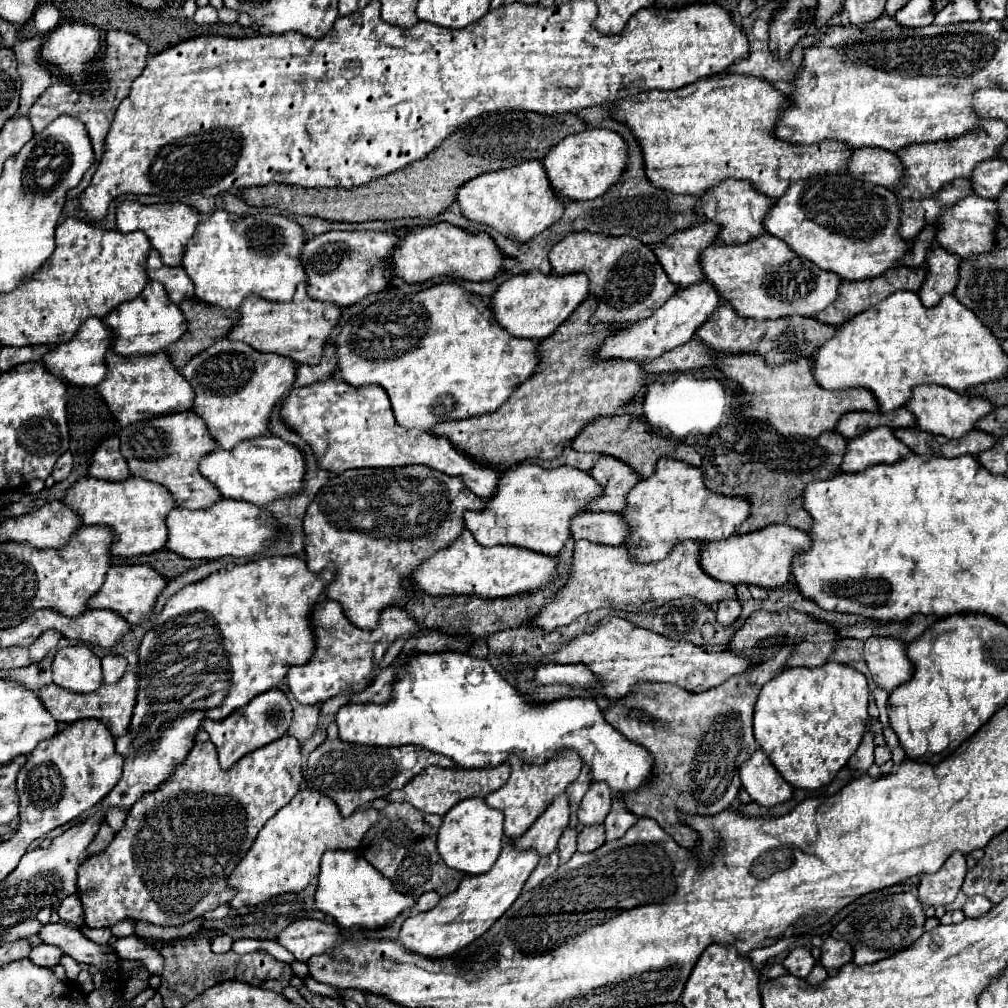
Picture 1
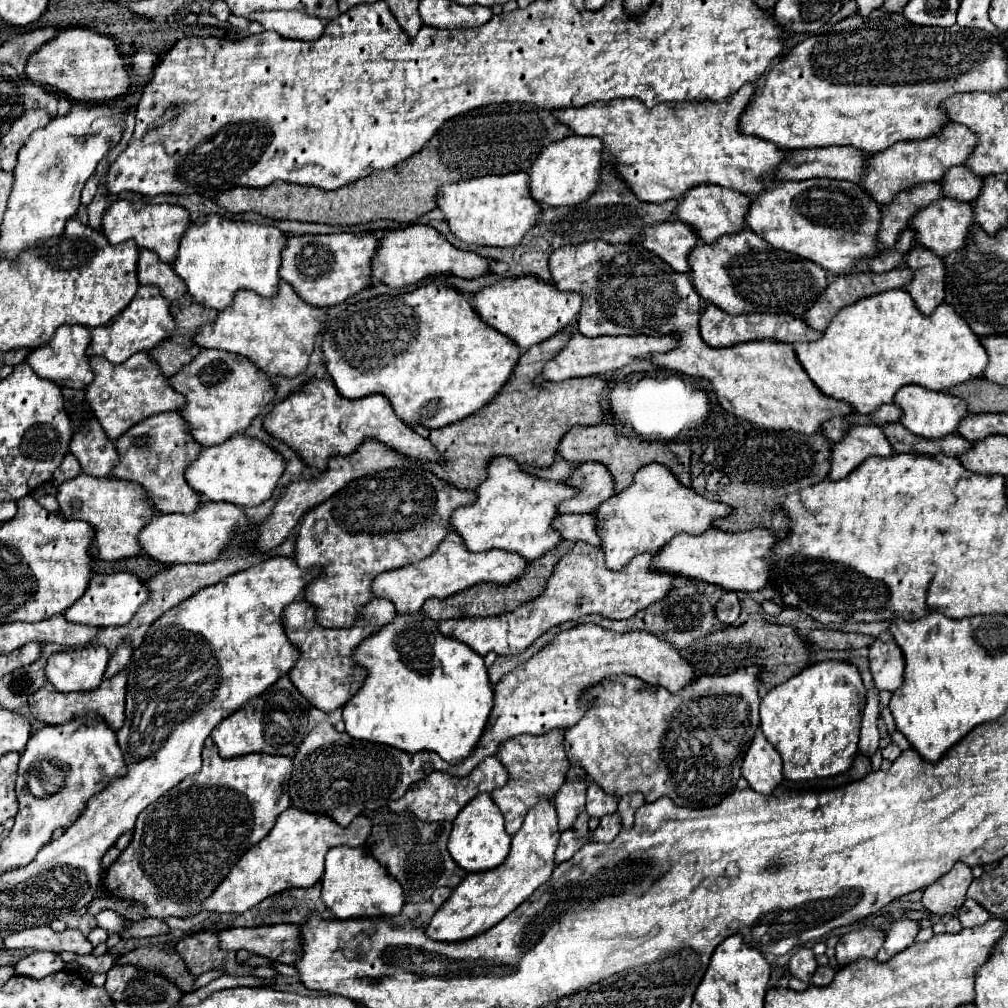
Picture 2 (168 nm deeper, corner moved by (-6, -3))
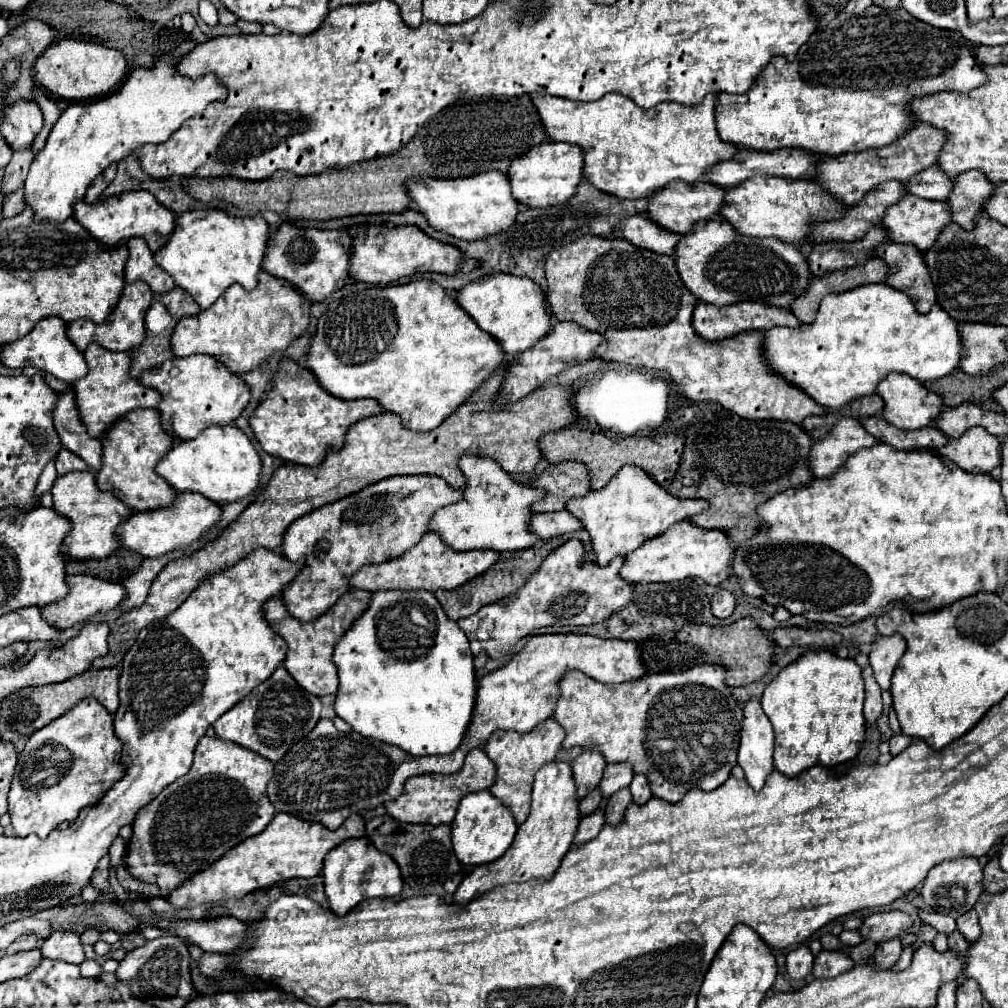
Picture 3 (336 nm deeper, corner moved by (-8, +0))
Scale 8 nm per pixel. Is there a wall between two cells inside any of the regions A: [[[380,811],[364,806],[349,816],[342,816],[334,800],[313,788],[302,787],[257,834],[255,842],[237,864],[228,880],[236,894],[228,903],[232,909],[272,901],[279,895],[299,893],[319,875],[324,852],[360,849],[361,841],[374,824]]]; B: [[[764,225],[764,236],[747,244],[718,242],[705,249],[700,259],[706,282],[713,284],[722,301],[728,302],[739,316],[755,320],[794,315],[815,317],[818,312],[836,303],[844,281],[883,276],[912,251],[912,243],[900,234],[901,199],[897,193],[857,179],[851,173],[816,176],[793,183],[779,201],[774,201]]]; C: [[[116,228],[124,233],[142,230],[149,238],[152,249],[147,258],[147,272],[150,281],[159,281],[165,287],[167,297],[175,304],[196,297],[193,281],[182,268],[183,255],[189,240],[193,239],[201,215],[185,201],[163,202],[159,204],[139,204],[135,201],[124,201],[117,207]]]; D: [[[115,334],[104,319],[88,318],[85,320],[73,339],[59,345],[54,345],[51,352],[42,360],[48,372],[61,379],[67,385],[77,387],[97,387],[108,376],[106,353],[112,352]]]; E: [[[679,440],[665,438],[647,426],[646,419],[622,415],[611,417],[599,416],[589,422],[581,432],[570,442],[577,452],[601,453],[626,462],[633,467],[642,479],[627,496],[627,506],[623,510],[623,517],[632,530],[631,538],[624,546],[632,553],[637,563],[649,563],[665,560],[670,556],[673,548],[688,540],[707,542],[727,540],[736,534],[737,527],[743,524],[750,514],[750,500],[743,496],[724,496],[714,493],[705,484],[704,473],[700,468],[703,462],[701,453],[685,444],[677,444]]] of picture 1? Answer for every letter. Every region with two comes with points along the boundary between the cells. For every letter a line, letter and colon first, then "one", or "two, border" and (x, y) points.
A: one
B: two, border (766, 233), (776, 235), (795, 252), (809, 259), (818, 267), (834, 271), (844, 280)
C: two, border (152, 249), (160, 255), (160, 258), (166, 265), (181, 266)
D: one
E: two, border (699, 467), (681, 459), (664, 456), (657, 462), (655, 471), (642, 479)

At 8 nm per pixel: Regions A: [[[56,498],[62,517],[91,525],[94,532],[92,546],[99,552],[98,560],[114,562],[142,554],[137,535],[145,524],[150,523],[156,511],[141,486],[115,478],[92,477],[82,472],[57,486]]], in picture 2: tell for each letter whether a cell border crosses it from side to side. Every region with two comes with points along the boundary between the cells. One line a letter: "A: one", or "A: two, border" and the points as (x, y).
A: one

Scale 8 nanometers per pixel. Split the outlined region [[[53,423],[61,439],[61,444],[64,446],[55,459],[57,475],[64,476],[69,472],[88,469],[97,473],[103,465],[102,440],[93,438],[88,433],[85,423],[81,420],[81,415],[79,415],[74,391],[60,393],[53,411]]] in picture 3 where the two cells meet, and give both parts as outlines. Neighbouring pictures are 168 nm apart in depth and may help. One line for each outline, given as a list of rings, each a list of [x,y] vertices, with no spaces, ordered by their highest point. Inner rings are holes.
[[[74,391],[60,393],[53,411],[53,423],[65,449],[81,457],[97,473],[103,465],[103,444],[88,433],[75,401]]]
[[[62,448],[55,459],[56,472],[58,476],[64,476],[69,472],[88,470],[89,466],[77,454],[73,454],[70,450]]]

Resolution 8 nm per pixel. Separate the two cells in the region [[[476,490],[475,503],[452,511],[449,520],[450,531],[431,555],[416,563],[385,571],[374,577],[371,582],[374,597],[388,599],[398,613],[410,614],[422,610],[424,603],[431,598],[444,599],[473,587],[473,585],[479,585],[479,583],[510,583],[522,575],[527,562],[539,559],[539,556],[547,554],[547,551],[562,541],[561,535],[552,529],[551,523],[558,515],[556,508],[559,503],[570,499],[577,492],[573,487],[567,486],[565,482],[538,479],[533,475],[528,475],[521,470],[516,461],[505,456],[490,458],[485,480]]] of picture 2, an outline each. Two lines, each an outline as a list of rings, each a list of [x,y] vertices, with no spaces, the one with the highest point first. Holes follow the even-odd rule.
[[[492,456],[486,468],[483,483],[476,489],[476,500],[472,505],[461,506],[452,511],[450,530],[463,539],[464,547],[471,553],[502,549],[522,555],[525,560],[539,559],[562,541],[551,523],[558,511],[559,503],[576,494],[565,482],[538,479],[528,475],[516,461],[505,456]]]
[[[450,530],[437,549],[425,559],[375,576],[371,582],[371,591],[374,597],[391,601],[398,613],[416,613],[431,598],[444,599],[479,583],[508,584],[522,575],[527,562],[522,555],[502,549],[471,553],[464,547],[463,539]]]

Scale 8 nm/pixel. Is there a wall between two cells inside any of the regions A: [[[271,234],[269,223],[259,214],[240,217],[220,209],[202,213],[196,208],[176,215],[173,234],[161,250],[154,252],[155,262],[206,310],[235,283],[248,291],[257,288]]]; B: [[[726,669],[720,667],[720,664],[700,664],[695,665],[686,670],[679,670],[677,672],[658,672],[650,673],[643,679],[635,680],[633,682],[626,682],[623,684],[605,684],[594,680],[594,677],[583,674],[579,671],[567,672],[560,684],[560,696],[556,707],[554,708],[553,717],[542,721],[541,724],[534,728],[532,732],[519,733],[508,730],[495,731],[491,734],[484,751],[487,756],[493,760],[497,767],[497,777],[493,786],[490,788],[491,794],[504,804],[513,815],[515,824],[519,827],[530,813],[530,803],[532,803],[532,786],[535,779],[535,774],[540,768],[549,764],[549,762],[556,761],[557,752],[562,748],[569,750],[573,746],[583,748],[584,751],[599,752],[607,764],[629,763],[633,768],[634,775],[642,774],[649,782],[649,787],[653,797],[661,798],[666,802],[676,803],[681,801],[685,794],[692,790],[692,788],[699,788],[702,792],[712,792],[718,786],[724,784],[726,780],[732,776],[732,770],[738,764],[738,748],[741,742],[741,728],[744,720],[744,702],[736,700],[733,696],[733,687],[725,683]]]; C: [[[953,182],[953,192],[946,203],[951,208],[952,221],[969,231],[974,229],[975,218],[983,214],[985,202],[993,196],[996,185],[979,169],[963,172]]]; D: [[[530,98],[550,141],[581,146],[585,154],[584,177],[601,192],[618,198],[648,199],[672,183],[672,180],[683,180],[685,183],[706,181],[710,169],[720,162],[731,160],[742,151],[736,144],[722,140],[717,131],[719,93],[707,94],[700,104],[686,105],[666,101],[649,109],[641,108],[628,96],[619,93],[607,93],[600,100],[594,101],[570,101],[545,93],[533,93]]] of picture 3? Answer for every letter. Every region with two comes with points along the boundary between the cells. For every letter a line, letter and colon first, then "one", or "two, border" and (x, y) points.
A: one
B: two, border (553, 716), (564, 730), (565, 735), (562, 739), (562, 747)
C: one
D: one

